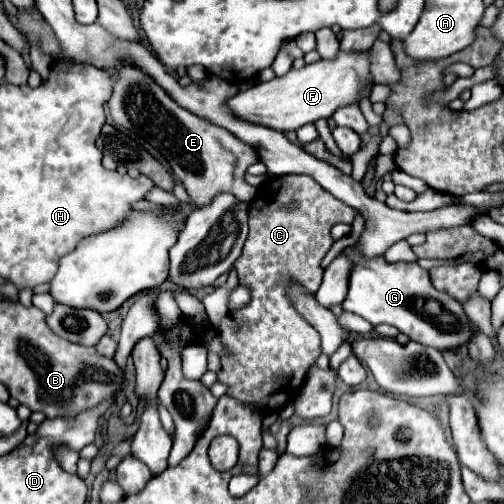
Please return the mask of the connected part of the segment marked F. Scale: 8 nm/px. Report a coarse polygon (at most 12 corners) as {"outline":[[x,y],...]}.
{"outline":[[368,53],[290,69],[228,99],[234,117],[296,131],[358,103]]}

